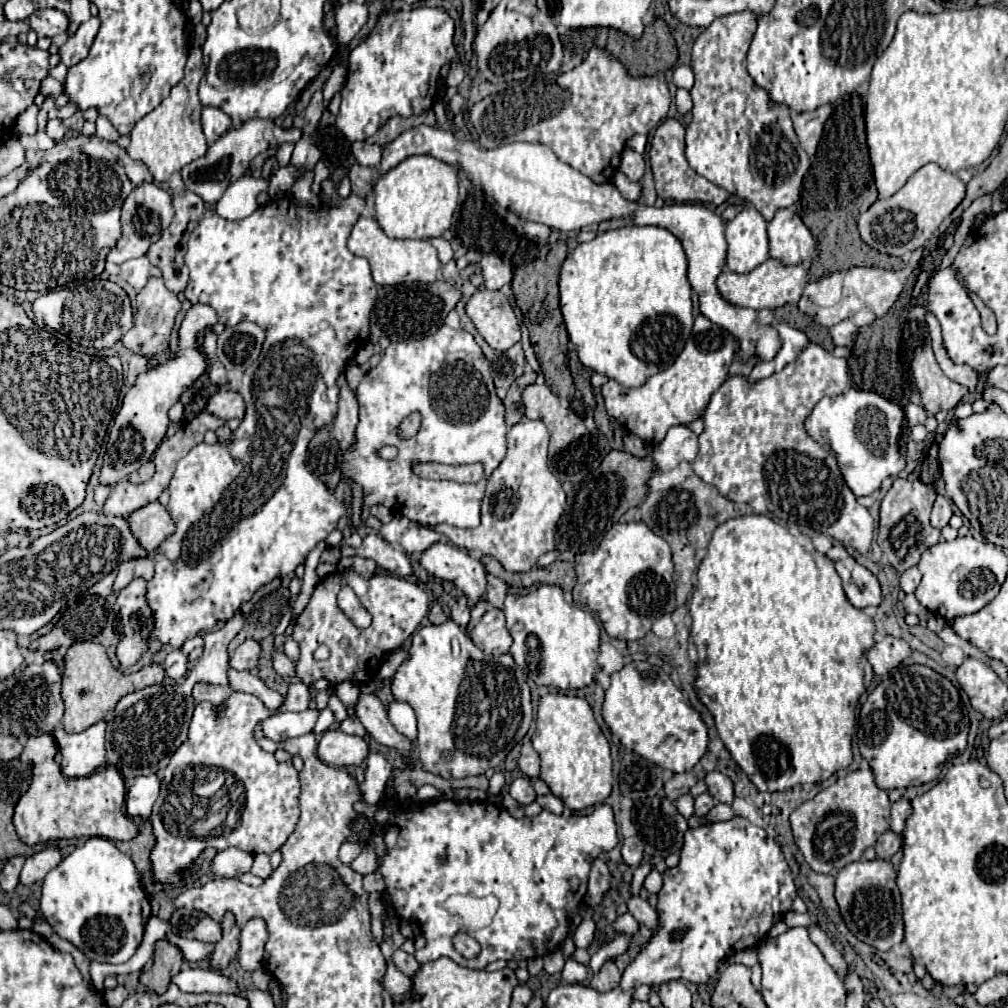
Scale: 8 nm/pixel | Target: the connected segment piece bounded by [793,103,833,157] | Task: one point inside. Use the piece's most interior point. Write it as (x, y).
(809, 126)

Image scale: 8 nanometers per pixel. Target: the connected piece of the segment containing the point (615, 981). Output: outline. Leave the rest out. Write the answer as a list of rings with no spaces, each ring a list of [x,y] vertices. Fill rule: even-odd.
[[[605,961],[601,971],[597,975],[593,975],[591,987],[597,989],[599,993],[607,993],[607,991],[619,987],[619,981],[621,981],[621,973],[619,973],[617,965],[613,961]]]

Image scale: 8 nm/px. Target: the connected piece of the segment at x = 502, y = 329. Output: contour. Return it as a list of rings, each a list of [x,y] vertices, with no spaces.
[[[477,289],[467,301],[465,313],[479,335],[497,351],[507,351],[521,339],[519,319],[501,291]]]

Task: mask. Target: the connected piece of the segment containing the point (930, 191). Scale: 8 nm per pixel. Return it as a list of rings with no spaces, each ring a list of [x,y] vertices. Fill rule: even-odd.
[[[927,163],[893,197],[879,199],[861,213],[857,221],[861,239],[879,253],[903,257],[907,251],[923,247],[923,243],[935,235],[939,225],[953,213],[963,197],[965,183],[957,175],[941,169],[937,163]]]

